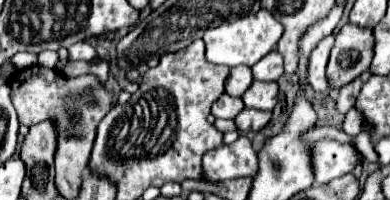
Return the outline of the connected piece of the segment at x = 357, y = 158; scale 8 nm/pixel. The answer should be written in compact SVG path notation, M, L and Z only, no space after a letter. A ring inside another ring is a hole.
M319 140L313 146L315 184L327 184L335 178L351 174L361 162L363 156L353 146L335 140Z

